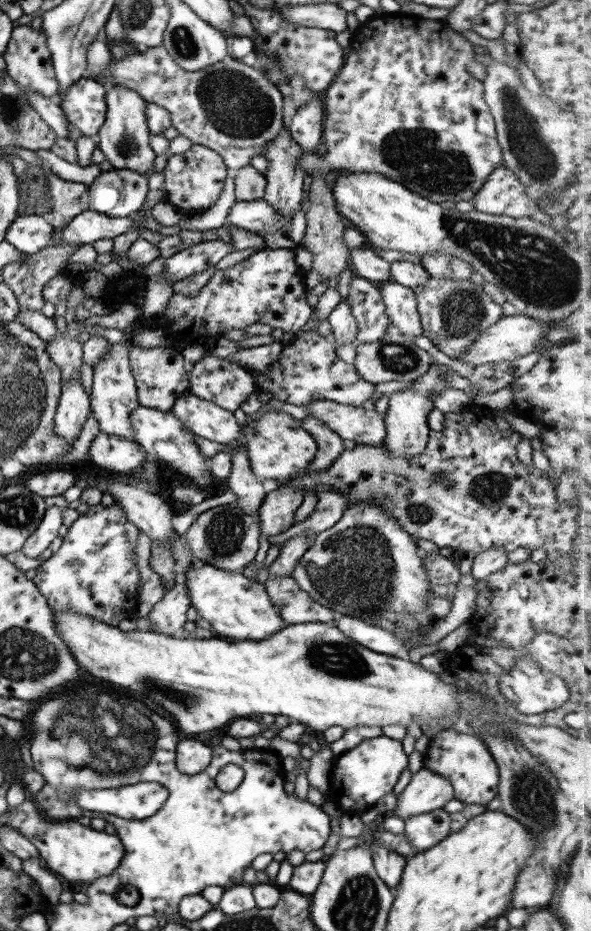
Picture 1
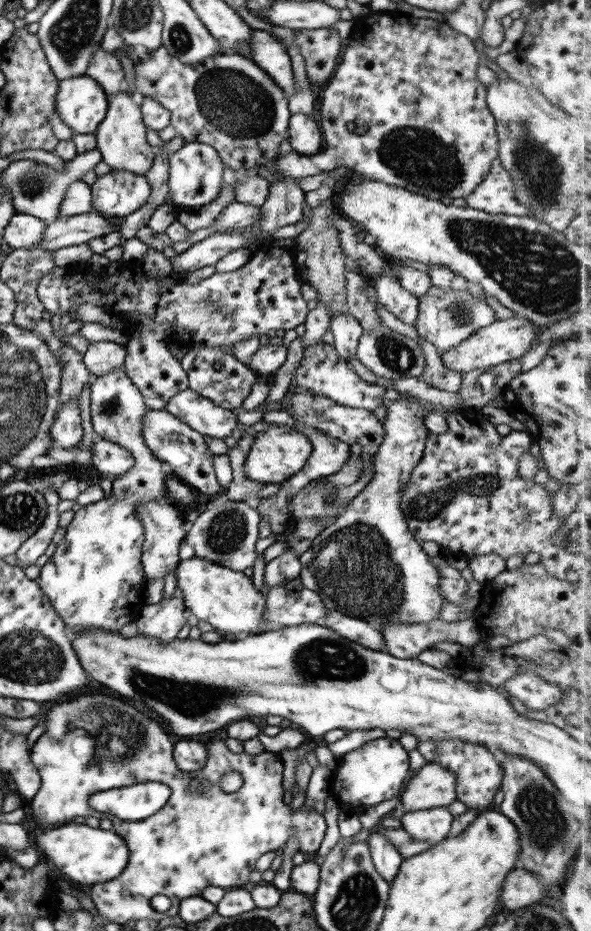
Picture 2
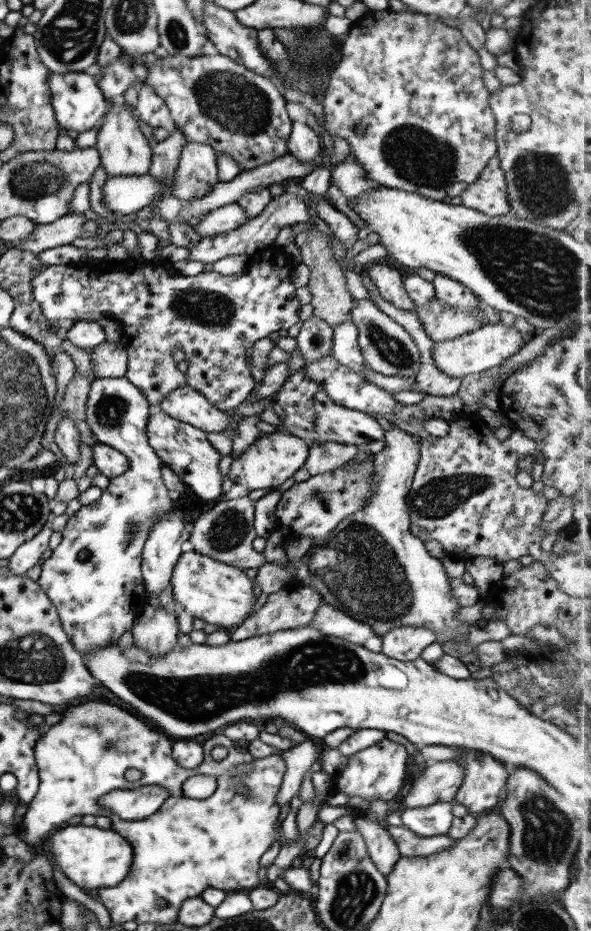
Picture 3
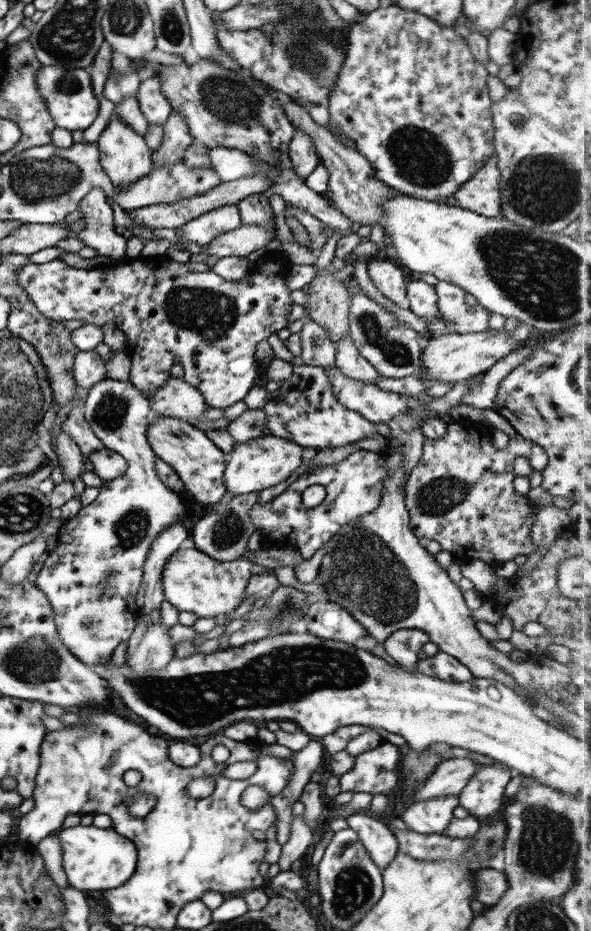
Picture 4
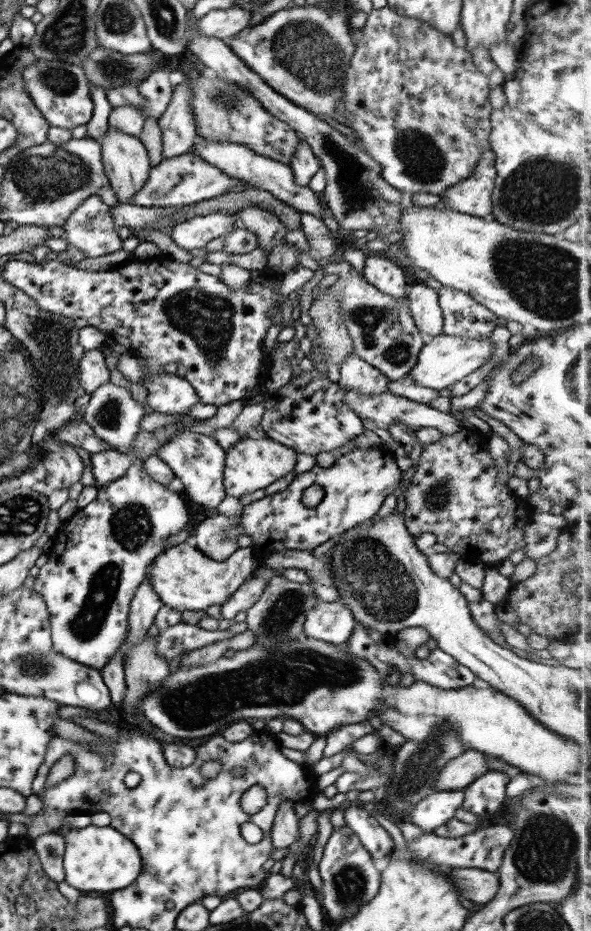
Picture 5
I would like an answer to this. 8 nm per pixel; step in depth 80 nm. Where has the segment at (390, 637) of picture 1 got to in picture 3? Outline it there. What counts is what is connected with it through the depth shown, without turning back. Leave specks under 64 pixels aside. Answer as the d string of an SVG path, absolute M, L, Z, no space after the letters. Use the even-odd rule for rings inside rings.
M317 605L313 618L308 622L308 626L316 628L321 634L330 637L345 639L355 645L361 645L374 635L368 624L359 622L347 616L340 609L331 605Z

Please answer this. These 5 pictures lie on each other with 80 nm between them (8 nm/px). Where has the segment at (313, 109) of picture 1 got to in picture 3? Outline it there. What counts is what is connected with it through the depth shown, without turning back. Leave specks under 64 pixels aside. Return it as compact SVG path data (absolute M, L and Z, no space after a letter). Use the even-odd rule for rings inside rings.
M291 123L286 150L292 158L301 162L311 162L322 154L321 140L305 123Z

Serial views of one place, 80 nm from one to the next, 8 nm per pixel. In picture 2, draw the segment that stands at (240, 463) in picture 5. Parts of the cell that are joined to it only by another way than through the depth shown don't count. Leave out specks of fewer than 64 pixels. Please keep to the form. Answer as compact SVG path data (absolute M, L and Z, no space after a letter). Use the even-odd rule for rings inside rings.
M267 423L265 431L254 434L254 442L243 462L244 476L263 485L270 484L270 482L281 483L305 465L311 449L311 443L303 433L287 425Z

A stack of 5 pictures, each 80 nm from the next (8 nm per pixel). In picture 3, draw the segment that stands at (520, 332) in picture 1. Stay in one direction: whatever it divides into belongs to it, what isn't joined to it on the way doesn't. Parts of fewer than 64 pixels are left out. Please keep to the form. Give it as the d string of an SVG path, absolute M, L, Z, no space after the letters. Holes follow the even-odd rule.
M501 323L487 324L469 334L457 336L441 342L434 342L431 349L431 360L435 368L438 368L445 376L451 378L463 378L468 374L483 372L488 368L498 366L506 358L515 354L521 347L525 347L533 333L520 334L511 326L503 326Z

